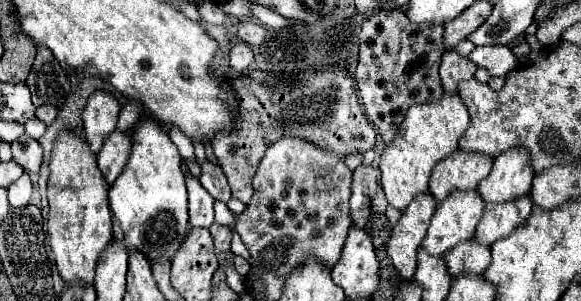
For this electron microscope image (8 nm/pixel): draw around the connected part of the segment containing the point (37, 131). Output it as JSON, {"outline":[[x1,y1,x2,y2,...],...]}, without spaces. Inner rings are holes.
{"outline":[[34,118,34,120,28,120,28,122,24,124,24,128,26,128,26,134,28,134,28,136,40,138,40,136,44,134,44,130,46,130,46,124,42,124,42,122,38,122,38,120]]}

